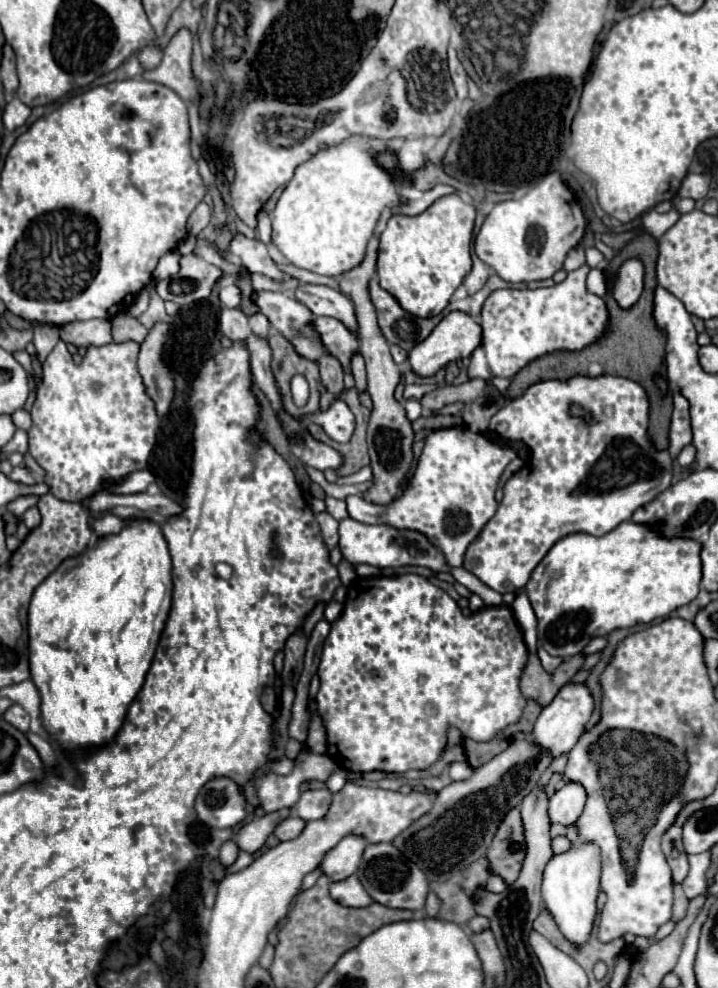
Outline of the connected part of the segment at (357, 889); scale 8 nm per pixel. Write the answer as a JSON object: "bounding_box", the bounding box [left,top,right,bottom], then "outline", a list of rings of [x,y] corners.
{"bounding_box":[329,875,371,907],"outline":[[[351,875],[339,883],[329,883],[329,893],[337,903],[341,903],[345,907],[367,907],[367,905],[371,905],[371,897],[359,885],[357,875]]]}

